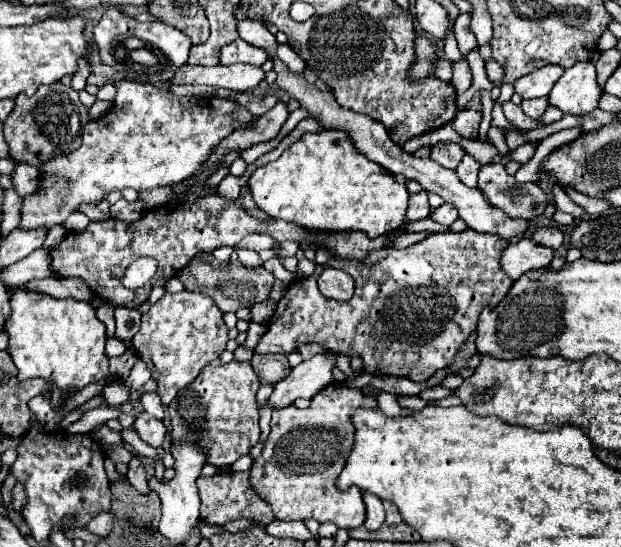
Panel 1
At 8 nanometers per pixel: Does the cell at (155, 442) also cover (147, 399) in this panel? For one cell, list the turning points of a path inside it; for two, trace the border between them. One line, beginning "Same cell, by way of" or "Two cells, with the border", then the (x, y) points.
Two cells, with the border (145, 411), (148, 414), (150, 414), (150, 416), (153, 416), (154, 418), (157, 418), (158, 420), (161, 420), (164, 423)

